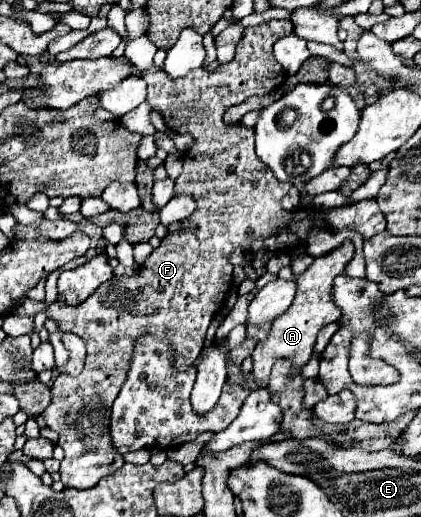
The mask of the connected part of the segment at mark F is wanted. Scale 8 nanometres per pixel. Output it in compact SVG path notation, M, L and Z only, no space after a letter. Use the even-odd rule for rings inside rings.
M268 21L256 27L248 27L244 31L244 37L236 45L234 61L220 65L216 71L196 69L188 77L182 77L182 79L168 79L168 75L158 67L142 73L142 79L148 83L148 103L164 117L166 125L174 133L188 133L194 137L194 145L182 155L184 165L182 165L182 173L176 179L174 195L194 197L196 211L190 217L180 221L182 229L168 233L162 239L162 243L146 257L144 265L140 265L138 275L112 277L110 281L100 285L80 305L52 303L50 307L44 307L44 303L34 303L30 299L24 299L16 307L16 313L26 317L32 317L40 309L46 309L48 317L54 319L62 331L80 335L88 349L84 369L78 377L62 377L60 373L54 379L50 387L52 401L42 413L42 417L46 419L46 425L60 435L58 445L64 449L64 459L60 461L60 475L62 475L64 487L90 489L102 477L112 475L116 469L124 465L124 457L114 449L110 441L110 405L114 403L122 383L126 381L126 369L130 369L130 353L134 351L132 349L134 341L138 341L138 337L160 337L174 349L176 371L192 367L204 345L206 329L230 291L230 277L234 269L234 265L230 263L230 255L236 249L244 253L256 253L256 251L280 253L280 251L290 251L304 245L312 229L324 229L330 233L336 233L342 229L354 229L354 231L362 231L364 239L370 239L376 233L382 233L386 229L386 219L382 211L378 209L376 199L366 199L360 203L350 203L350 205L332 207L332 209L316 209L316 207L294 209L294 211L282 209L280 201L288 193L290 183L280 183L274 177L274 173L256 157L254 129L244 127L242 123L228 125L222 119L224 111L229 107L244 102L252 95L269 94L284 83L286 71L274 59L272 45L280 37L286 37L290 31L292 31L290 21Z

